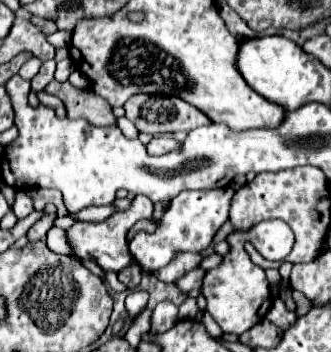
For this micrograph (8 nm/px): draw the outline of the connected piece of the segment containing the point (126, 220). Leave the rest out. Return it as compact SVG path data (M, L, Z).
M135 196L131 200L131 206L123 212L115 212L111 218L103 220L103 222L75 222L69 230L67 230L67 236L69 236L69 242L75 250L75 256L81 258L81 260L95 260L103 270L113 270L113 272L119 272L121 268L129 266L131 262L131 254L129 254L129 248L127 248L127 232L129 228L137 222L137 220L143 220L143 218L151 218L153 216L153 202L147 198L147 196Z

